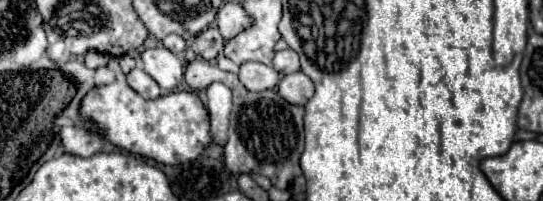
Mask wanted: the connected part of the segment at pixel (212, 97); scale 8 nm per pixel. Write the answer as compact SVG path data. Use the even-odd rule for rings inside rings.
M211 83L207 87L207 107L211 117L213 141L223 145L227 141L227 125L231 113L231 89L225 83Z

